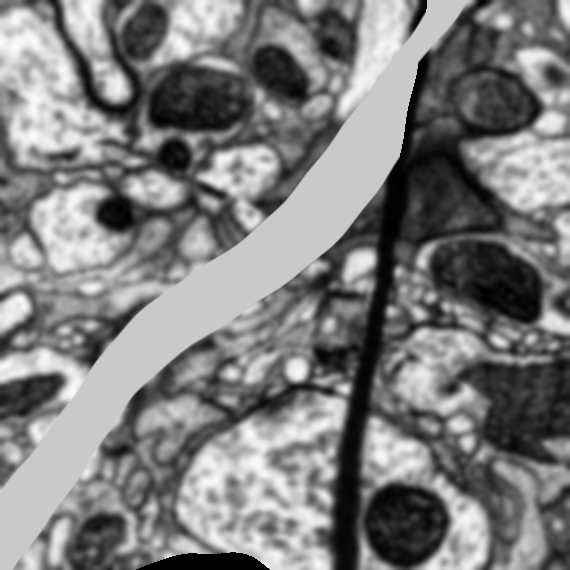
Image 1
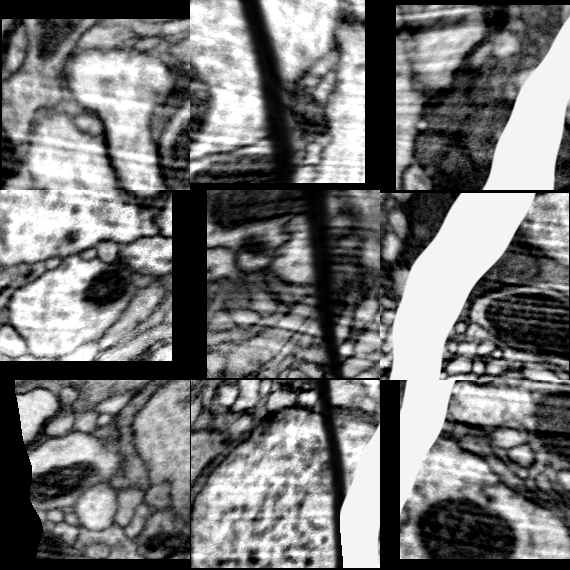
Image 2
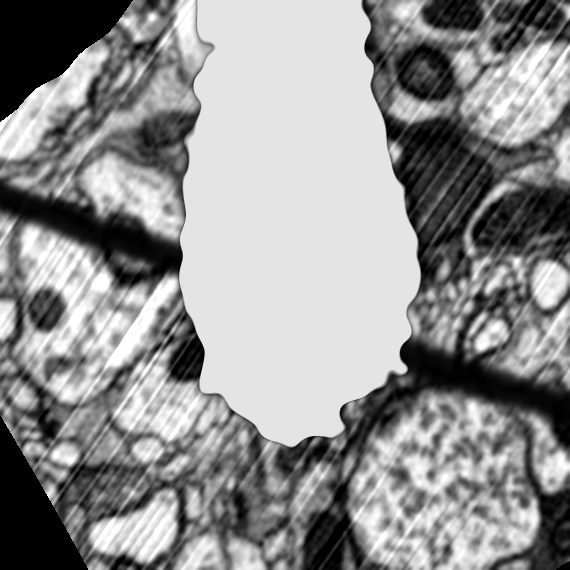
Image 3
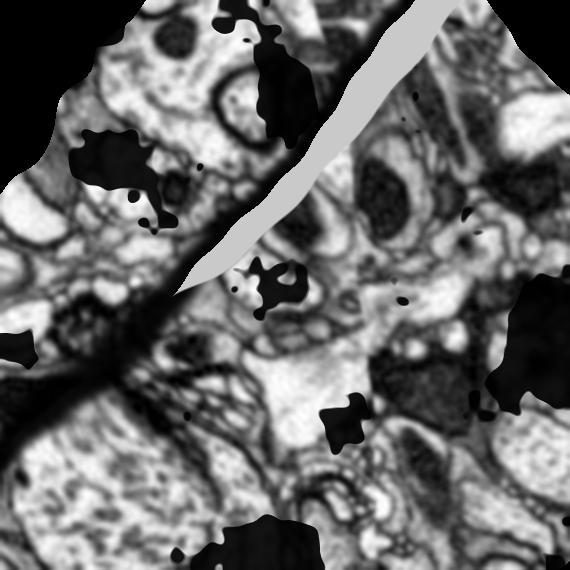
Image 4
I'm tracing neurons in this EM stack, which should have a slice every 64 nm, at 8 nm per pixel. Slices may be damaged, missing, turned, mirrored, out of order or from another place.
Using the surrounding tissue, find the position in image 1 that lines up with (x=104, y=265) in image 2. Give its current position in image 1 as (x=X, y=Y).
(x=111, y=192)

